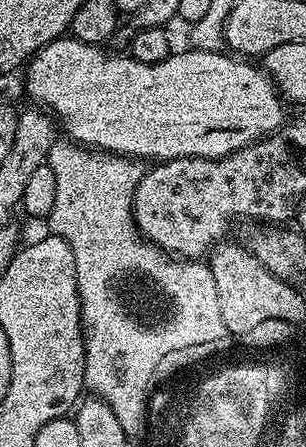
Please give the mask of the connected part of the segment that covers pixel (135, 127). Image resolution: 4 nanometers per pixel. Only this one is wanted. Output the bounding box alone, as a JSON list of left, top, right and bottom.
[25,37,288,161]

